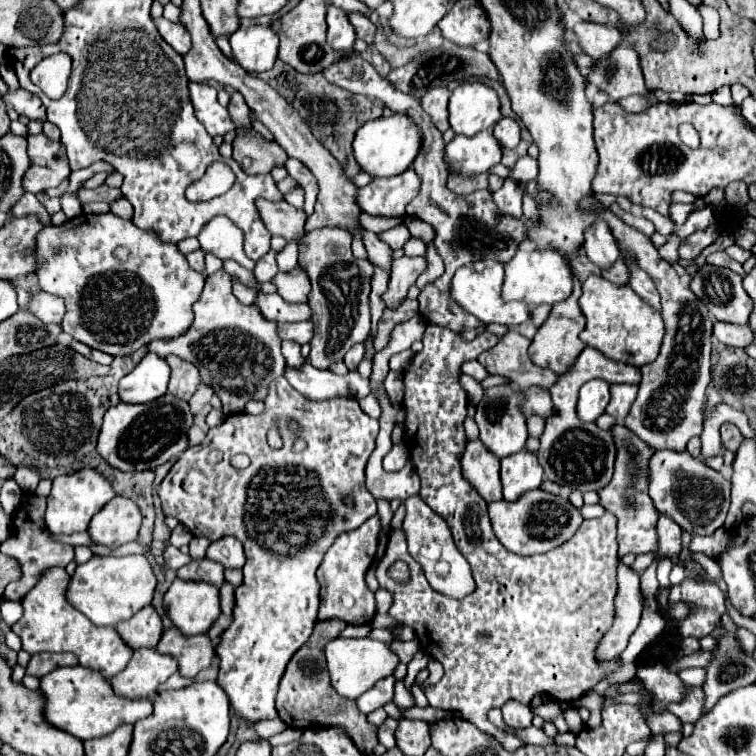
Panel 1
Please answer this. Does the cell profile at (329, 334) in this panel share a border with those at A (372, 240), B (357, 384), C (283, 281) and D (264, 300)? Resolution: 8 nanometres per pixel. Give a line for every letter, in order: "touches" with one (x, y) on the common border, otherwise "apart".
A: touches (370, 261)
B: touches (317, 367)
C: touches (308, 279)
D: touches (310, 309)

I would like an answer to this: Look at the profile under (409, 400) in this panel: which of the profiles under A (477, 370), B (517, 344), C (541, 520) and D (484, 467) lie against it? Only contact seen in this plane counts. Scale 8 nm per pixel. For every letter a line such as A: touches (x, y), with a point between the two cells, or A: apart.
A: touches (464, 362)
B: touches (488, 349)
C: touches (517, 553)
D: touches (466, 479)

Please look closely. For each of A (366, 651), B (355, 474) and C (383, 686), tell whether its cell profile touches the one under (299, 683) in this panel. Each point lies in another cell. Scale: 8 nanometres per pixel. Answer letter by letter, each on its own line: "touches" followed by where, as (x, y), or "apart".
A: touches (329, 673)
B: touches (286, 666)
C: touches (358, 708)

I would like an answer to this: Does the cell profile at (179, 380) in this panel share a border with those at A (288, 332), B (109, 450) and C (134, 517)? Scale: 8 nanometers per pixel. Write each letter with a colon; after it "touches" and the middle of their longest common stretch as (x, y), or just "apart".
A: apart
B: touches (176, 397)
C: apart

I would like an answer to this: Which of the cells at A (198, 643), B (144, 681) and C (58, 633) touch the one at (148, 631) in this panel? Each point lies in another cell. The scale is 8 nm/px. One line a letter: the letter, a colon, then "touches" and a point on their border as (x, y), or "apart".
A: touches (159, 639)
B: touches (144, 648)
C: touches (122, 640)

